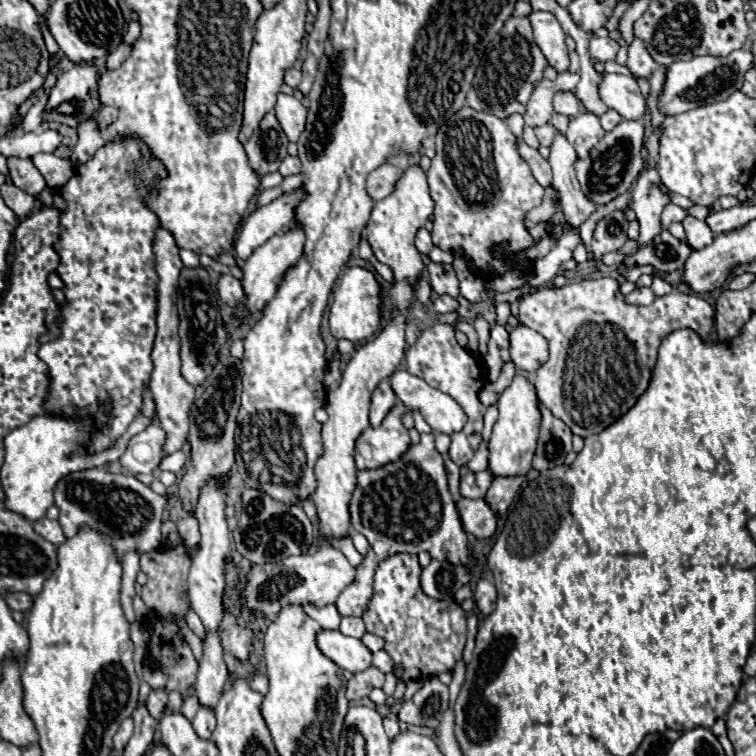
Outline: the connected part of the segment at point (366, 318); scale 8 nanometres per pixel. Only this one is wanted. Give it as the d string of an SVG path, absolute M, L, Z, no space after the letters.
M346 268L338 278L332 304L330 304L330 332L336 340L346 338L350 342L364 342L380 326L380 286L372 272L364 268Z

